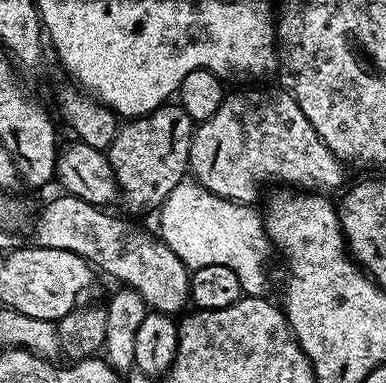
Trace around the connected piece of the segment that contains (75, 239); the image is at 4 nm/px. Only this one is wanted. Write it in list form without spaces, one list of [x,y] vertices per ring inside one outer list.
[[[65,193],[59,194],[60,197],[52,200],[38,217],[36,225],[35,244],[42,248],[68,249],[78,256],[84,257],[97,270],[101,269],[110,276],[118,279],[117,282],[134,288],[145,299],[147,306],[150,306],[159,314],[179,314],[187,306],[190,294],[190,271],[184,263],[167,247],[163,240],[154,234],[132,223],[129,218],[116,217],[108,214],[107,210],[92,206],[83,198]]]

